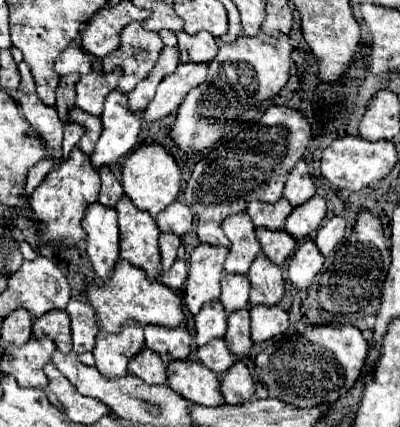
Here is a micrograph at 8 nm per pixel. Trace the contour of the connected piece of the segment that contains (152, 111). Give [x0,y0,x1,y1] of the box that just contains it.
[144,64,208,122]

